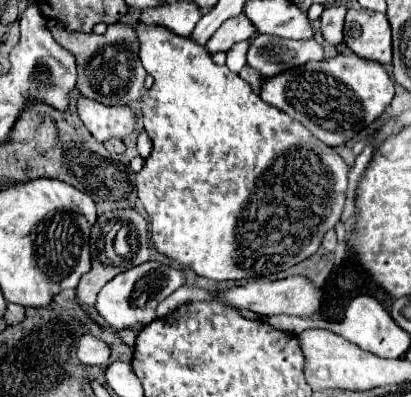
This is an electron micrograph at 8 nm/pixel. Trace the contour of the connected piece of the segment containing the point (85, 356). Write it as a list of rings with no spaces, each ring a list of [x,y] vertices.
[[[85,334],[85,336],[79,340],[77,356],[79,356],[79,360],[81,360],[83,364],[103,366],[103,364],[107,364],[107,360],[109,360],[109,346],[107,346],[103,340]]]

